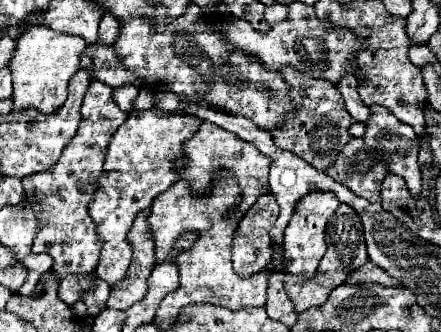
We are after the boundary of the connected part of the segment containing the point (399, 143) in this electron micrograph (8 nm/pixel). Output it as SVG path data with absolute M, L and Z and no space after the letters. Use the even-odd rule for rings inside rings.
M372 105L370 109L372 109L372 121L366 123L366 127L368 127L366 135L364 135L366 145L376 149L376 153L380 153L384 157L384 161L388 161L388 171L404 177L412 197L420 199L422 173L418 167L418 137L414 133L414 129L410 129L410 125L404 125L402 121L398 121L388 109L384 109L380 105Z

